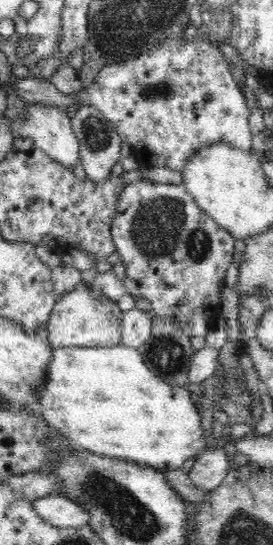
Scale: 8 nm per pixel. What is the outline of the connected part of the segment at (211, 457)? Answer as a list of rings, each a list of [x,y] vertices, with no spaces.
[[[220,447],[213,451],[205,451],[194,460],[188,474],[198,488],[211,492],[227,478],[233,466],[229,450],[232,451],[229,447]]]

